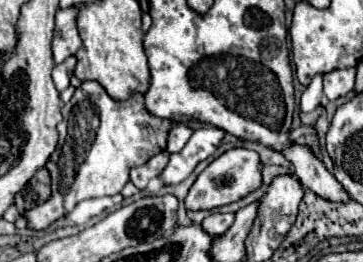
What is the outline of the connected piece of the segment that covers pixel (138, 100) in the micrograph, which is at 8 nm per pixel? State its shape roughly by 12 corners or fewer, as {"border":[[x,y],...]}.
{"border":[[83,81],[47,161],[47,229],[83,199],[121,193],[173,123],[139,93]]}

